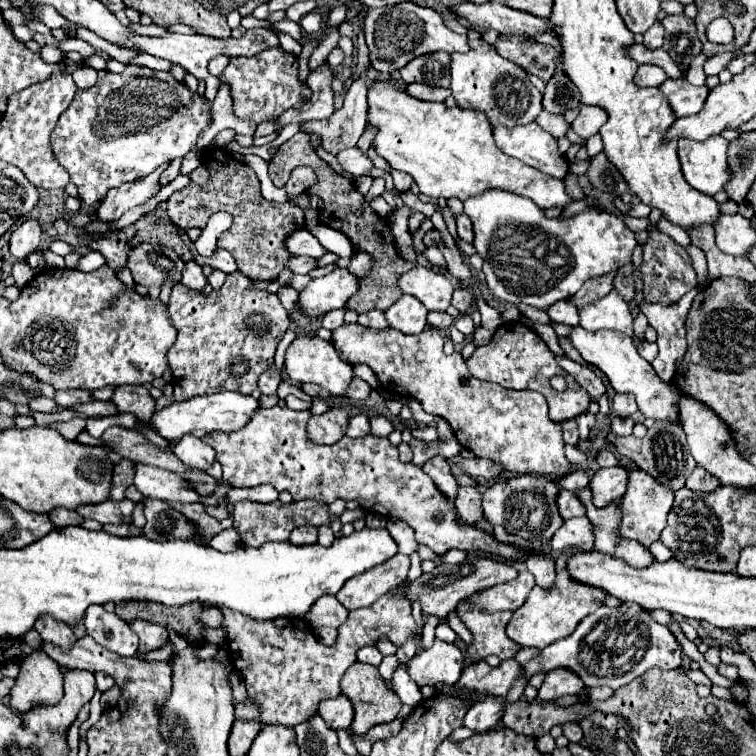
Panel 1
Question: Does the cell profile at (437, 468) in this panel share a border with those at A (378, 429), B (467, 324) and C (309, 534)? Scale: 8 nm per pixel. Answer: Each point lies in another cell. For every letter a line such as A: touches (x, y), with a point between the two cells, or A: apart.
A: apart
B: apart
C: apart

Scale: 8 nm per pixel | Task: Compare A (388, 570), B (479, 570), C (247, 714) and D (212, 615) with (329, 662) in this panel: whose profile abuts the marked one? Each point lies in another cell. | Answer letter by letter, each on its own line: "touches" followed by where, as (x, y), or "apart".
A: touches (374, 601)
B: touches (405, 599)
C: touches (257, 704)
D: touches (223, 616)

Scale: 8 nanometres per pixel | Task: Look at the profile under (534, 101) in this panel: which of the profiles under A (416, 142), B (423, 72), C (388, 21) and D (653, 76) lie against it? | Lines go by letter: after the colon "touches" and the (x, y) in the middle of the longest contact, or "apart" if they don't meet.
A: touches (477, 110)
B: touches (450, 71)
C: touches (463, 52)
D: apart

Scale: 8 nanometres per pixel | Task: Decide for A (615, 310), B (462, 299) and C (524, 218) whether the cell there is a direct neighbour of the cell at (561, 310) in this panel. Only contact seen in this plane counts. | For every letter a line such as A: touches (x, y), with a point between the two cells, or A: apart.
A: touches (579, 316)
B: apart
C: touches (557, 301)

